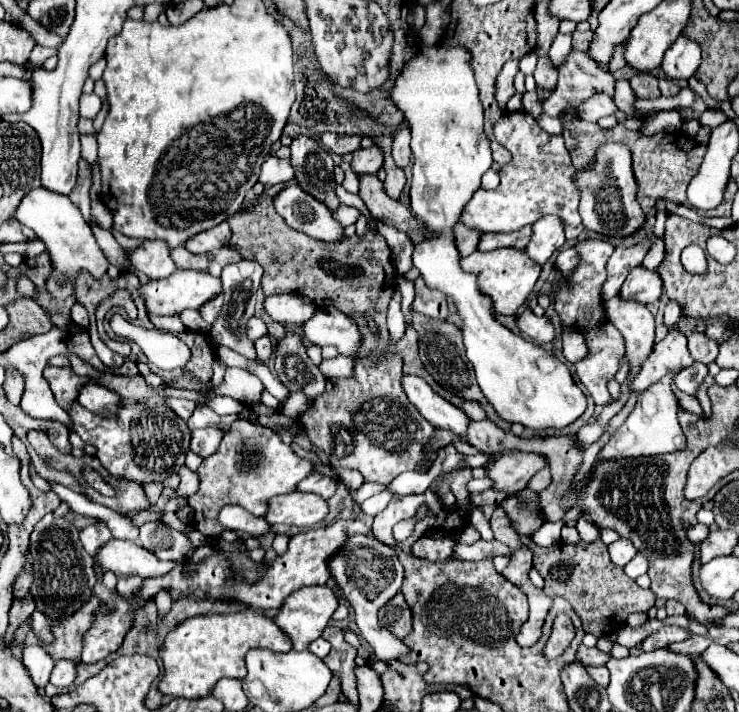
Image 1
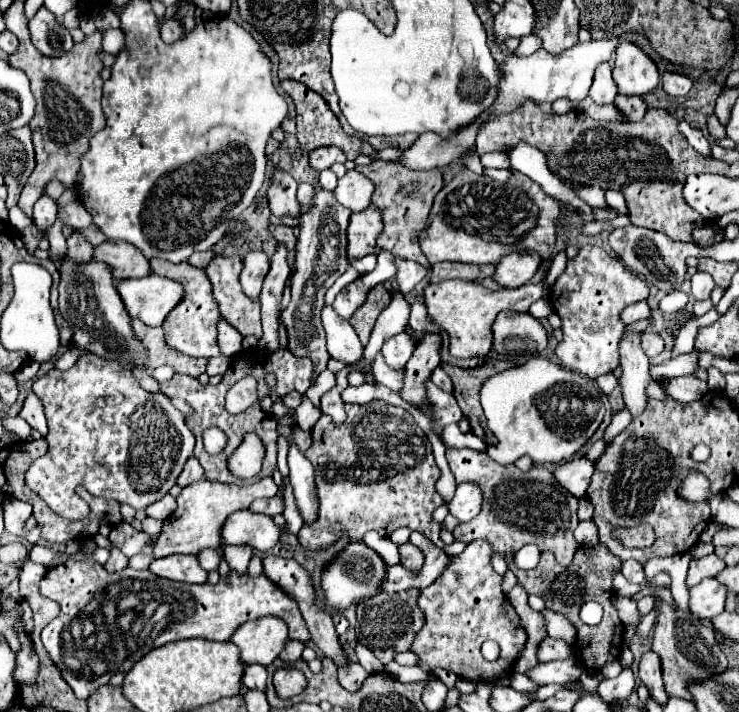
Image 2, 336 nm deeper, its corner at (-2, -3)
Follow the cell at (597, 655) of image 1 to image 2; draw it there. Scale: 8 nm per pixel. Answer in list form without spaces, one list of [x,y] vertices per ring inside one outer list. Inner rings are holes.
[[[543,639],[539,643],[539,661],[557,661],[557,659],[569,659],[573,655],[571,647],[561,639]]]

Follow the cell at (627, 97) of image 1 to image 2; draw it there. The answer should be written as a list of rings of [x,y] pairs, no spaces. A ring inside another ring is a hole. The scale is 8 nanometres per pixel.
[[[607,61],[599,63],[599,67],[595,69],[595,77],[593,77],[593,85],[591,85],[591,91],[589,91],[589,97],[603,105],[603,103],[613,103],[617,95],[617,87],[615,87],[615,81],[611,77],[611,67]]]

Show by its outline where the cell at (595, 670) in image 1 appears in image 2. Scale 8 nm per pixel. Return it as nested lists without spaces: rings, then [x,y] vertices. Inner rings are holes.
[[[563,659],[563,661],[551,661],[551,663],[539,663],[539,667],[533,667],[531,671],[527,671],[525,675],[537,683],[539,687],[549,685],[549,683],[557,683],[563,685],[567,681],[579,679],[583,673],[583,669],[579,667],[579,663],[575,659]]]

